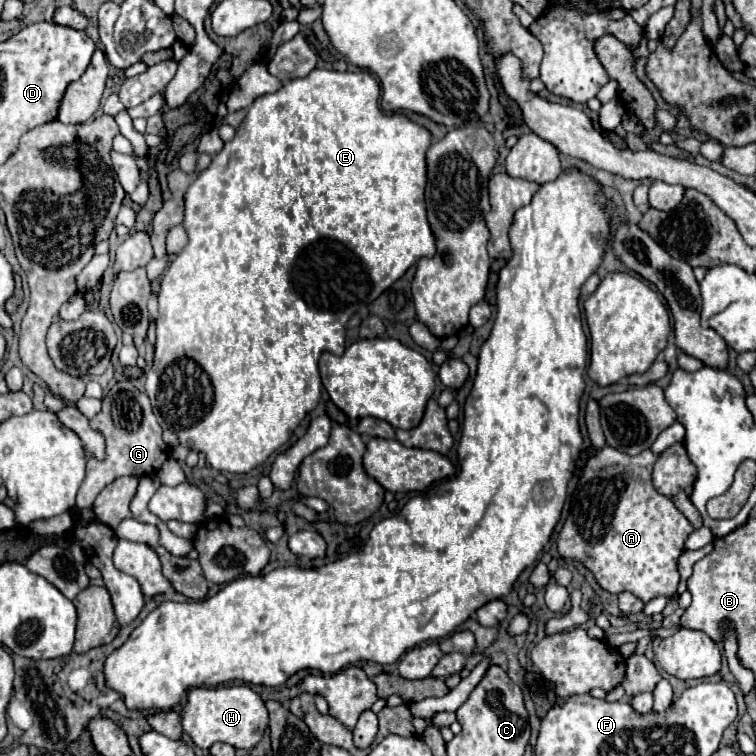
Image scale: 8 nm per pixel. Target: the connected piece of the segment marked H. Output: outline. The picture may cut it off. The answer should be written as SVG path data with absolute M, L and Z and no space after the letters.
M246 684L220 688L192 688L188 692L188 702L182 714L182 726L198 748L210 748L216 742L224 742L234 748L252 750L260 742L268 726L268 714L264 700Z

